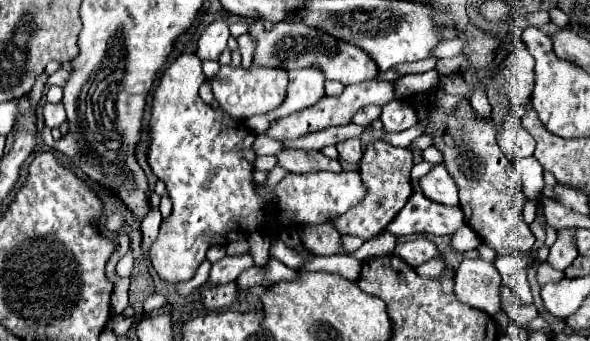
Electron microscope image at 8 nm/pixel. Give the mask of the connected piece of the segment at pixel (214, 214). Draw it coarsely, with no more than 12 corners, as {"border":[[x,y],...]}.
{"border":[[200,59],[164,71],[148,163],[174,209],[150,247],[192,279],[212,245],[332,223],[358,171],[262,197],[256,133],[204,103]]}

